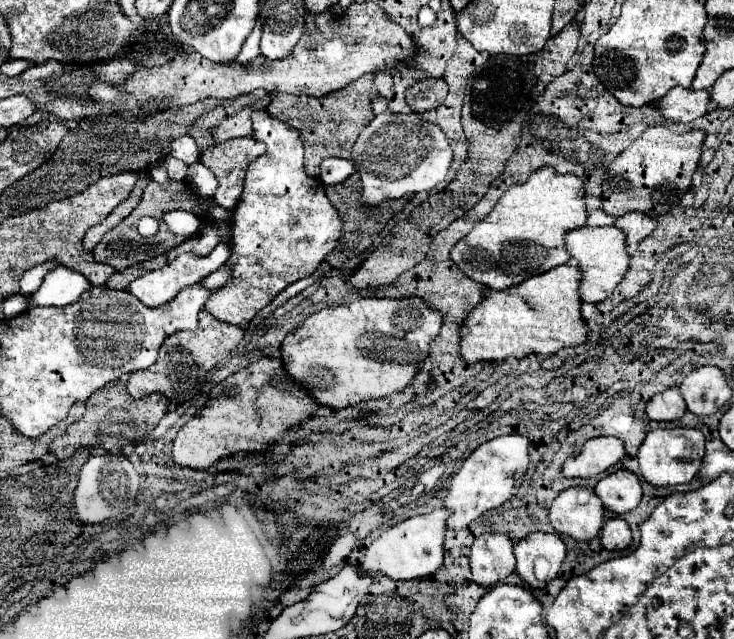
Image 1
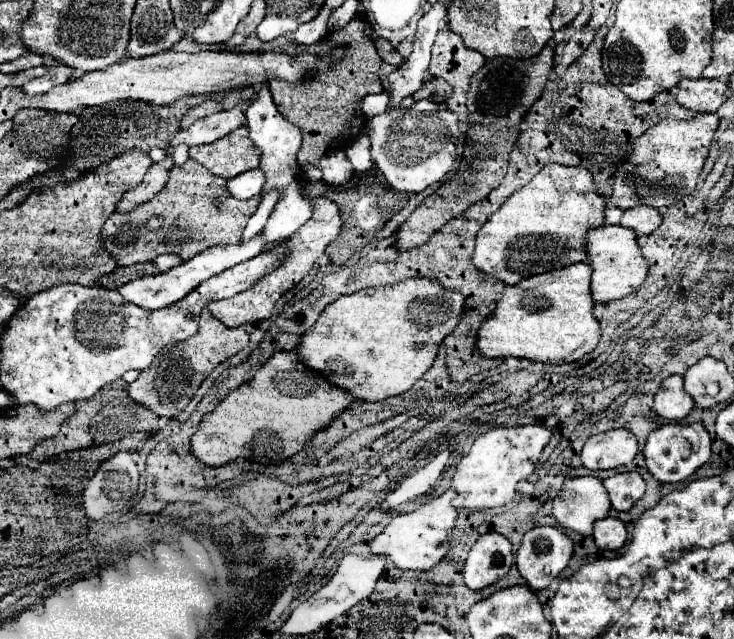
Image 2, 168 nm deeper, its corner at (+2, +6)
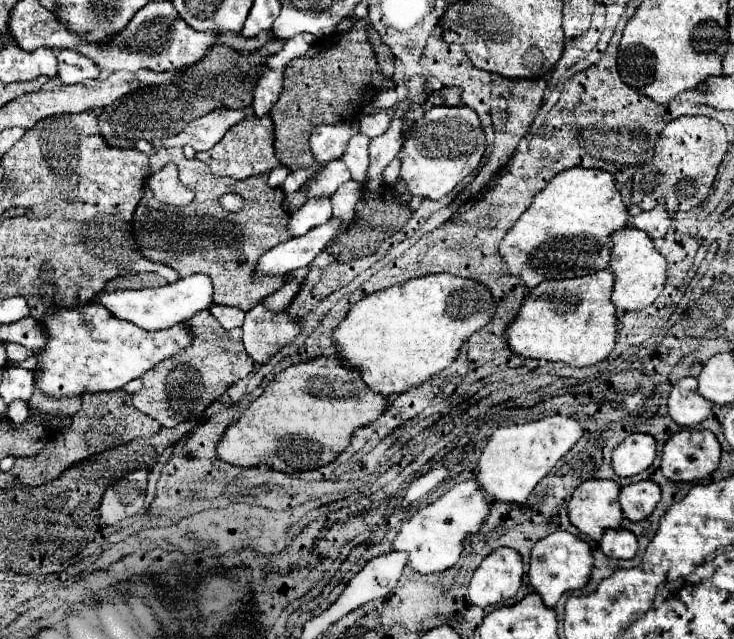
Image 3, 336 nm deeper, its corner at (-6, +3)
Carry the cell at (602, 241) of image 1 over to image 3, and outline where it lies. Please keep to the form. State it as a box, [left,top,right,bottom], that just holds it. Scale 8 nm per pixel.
[610,229,666,311]

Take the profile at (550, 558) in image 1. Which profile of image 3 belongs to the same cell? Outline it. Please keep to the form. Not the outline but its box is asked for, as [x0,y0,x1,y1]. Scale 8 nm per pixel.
[528,531,594,607]

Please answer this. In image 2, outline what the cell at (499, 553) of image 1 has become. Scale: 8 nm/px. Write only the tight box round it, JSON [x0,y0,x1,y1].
[464,532,512,590]

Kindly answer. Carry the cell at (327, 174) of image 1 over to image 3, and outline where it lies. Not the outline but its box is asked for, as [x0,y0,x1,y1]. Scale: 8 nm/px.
[308,161,350,199]

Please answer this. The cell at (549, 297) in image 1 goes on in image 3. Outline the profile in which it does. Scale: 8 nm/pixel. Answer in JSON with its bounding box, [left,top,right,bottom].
[508,269,616,367]

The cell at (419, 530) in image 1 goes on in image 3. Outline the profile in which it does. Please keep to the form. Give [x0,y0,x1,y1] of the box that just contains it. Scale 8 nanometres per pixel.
[394,481,490,573]

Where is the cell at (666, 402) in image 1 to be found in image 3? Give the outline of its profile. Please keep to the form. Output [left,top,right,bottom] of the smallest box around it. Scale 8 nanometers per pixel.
[668,377,712,427]

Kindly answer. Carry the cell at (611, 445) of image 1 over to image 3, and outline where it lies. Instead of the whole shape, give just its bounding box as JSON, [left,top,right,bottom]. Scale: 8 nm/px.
[612,433,656,477]

